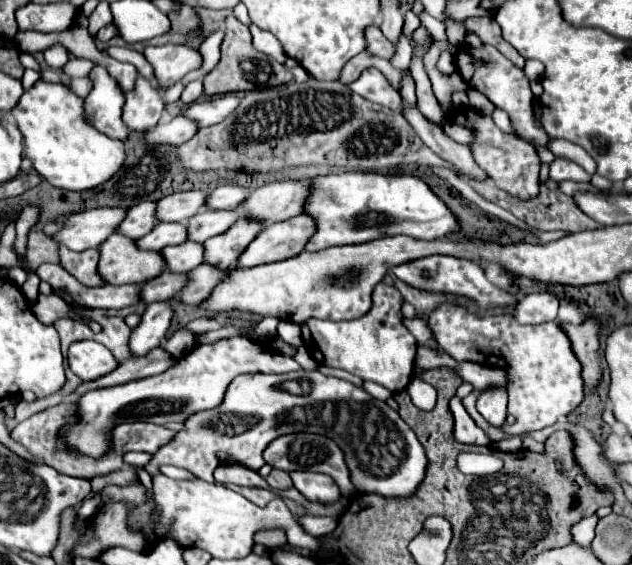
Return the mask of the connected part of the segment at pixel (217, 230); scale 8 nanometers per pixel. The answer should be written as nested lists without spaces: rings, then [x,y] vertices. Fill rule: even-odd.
[[[206,210],[206,212],[198,212],[192,218],[188,218],[188,222],[186,222],[188,240],[202,244],[204,240],[226,232],[238,218],[240,216],[238,216],[236,210],[220,210],[220,212]]]

